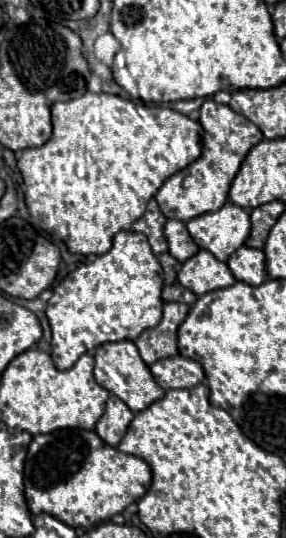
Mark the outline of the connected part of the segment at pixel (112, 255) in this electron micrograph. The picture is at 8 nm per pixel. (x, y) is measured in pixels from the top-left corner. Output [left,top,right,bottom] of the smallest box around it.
[47,231,163,371]

